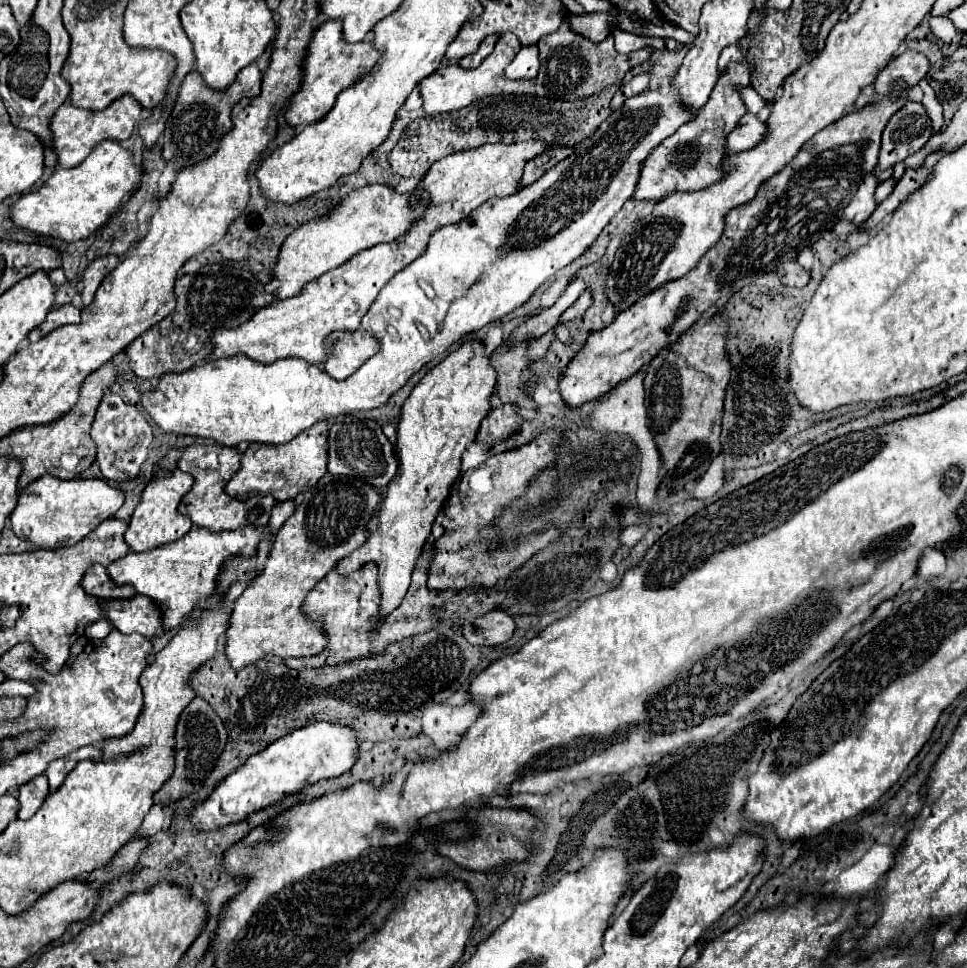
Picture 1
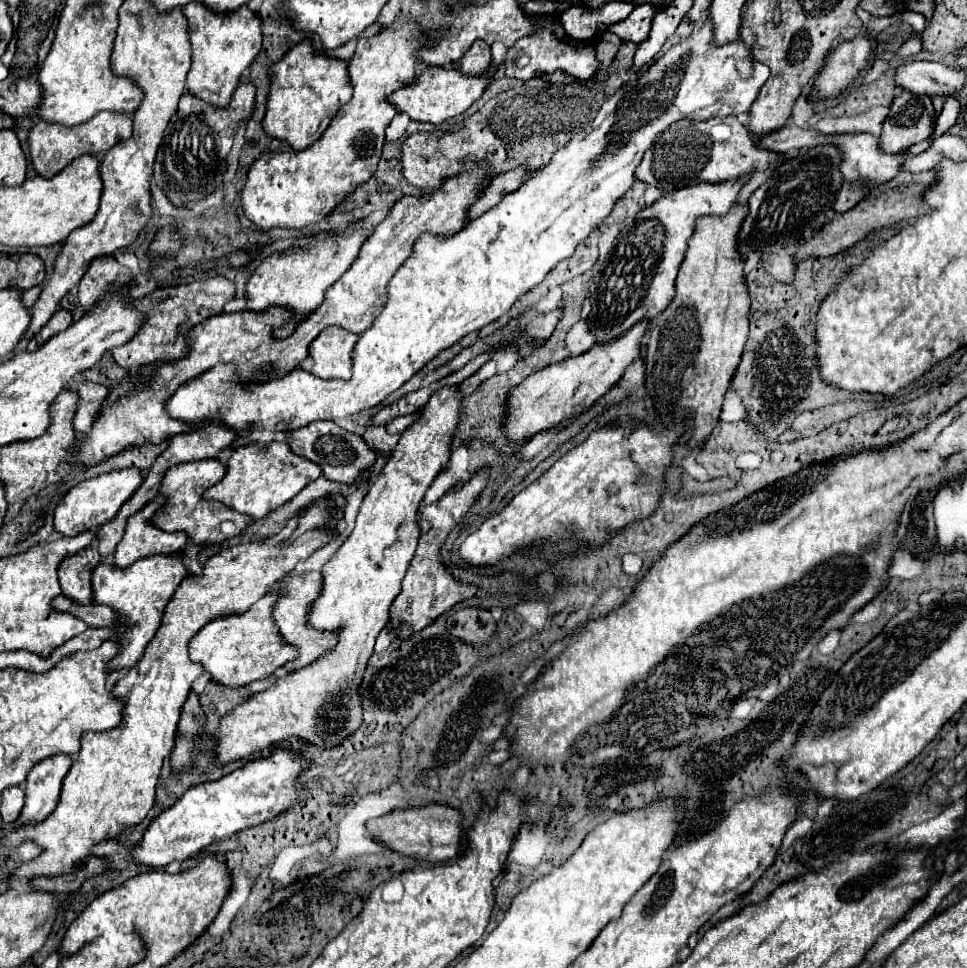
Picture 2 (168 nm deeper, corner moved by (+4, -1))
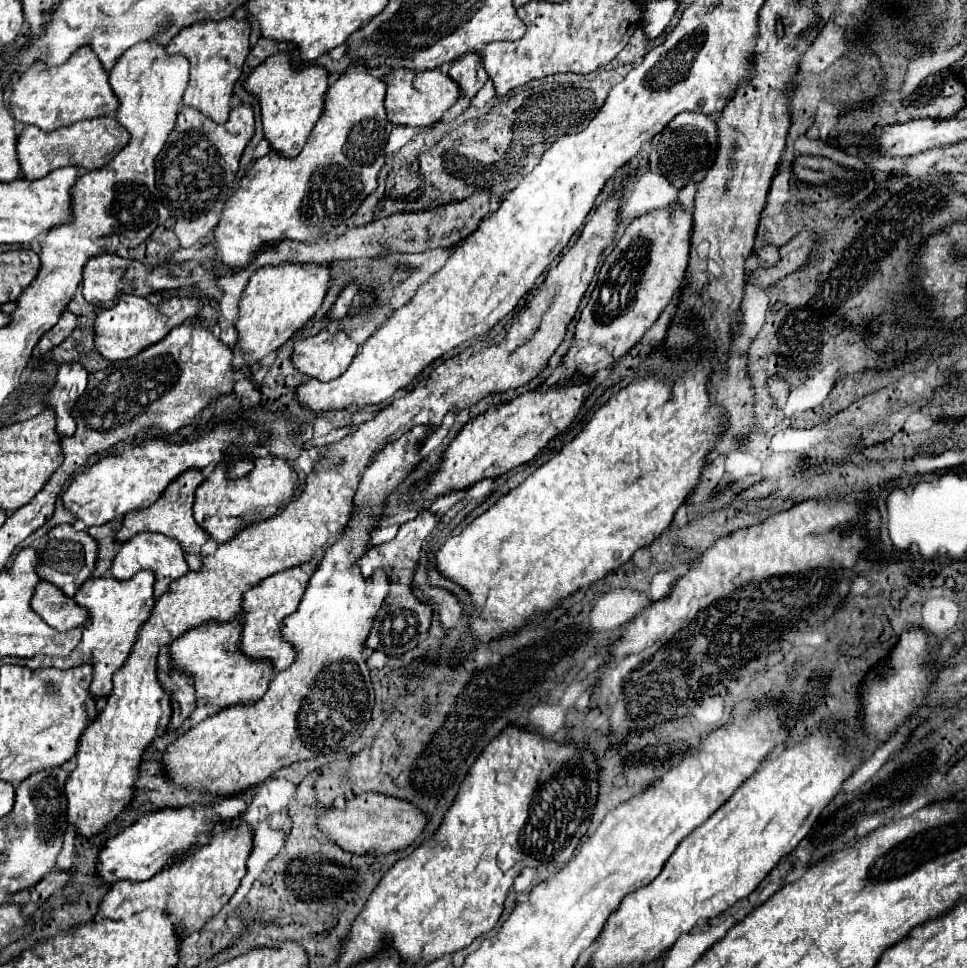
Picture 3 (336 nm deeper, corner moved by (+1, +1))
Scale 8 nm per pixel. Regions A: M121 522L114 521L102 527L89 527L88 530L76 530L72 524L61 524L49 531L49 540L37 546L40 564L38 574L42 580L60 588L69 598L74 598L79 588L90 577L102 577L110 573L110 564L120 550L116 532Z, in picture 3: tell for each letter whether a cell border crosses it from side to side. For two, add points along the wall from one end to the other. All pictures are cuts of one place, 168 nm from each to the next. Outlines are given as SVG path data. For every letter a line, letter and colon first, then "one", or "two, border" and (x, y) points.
A: two, border (88, 530), (99, 546), (95, 566), (91, 572), (92, 576)

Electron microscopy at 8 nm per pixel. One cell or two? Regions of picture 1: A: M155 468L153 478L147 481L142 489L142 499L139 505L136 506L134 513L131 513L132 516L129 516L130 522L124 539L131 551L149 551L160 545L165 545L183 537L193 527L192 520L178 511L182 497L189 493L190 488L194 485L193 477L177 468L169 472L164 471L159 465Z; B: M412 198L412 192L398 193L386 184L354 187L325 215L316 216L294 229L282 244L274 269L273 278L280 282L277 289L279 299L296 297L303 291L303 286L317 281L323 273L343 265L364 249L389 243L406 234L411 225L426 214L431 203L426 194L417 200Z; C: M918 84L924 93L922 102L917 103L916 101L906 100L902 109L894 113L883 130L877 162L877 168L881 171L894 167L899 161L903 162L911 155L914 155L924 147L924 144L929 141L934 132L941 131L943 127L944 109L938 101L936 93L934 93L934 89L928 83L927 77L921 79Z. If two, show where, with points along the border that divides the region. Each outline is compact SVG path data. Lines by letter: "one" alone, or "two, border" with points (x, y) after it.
A: one
B: one
C: two, border (921, 103), (931, 120), (933, 132)

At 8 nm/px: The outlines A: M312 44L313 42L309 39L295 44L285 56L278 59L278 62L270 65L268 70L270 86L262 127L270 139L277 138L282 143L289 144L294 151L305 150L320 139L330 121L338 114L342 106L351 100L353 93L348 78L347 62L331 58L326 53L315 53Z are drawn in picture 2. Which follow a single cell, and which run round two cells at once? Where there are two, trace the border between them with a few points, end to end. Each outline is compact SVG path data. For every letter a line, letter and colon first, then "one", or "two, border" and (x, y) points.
A: one

